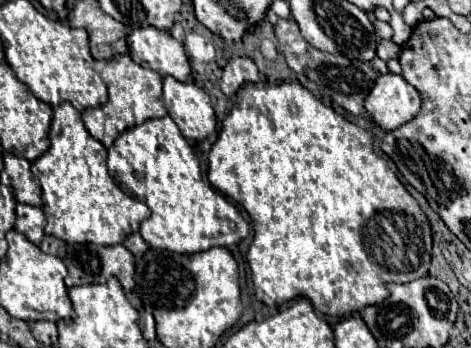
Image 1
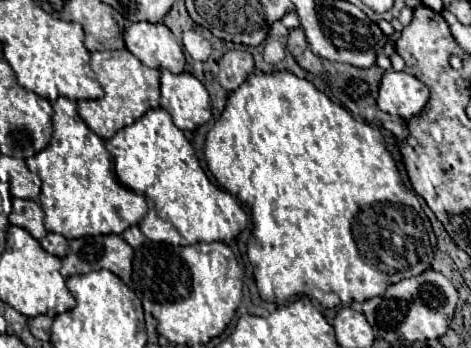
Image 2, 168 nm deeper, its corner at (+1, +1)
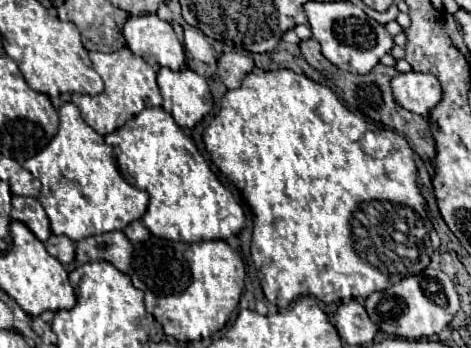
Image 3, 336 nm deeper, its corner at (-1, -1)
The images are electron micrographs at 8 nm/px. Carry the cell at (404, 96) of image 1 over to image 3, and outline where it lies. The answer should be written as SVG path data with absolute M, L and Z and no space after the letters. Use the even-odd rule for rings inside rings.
M398 74L392 78L392 92L402 108L420 116L428 116L442 100L442 86L434 74Z

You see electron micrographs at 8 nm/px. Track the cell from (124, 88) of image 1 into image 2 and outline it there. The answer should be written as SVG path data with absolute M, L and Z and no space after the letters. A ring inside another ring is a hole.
M104 50L90 54L90 66L100 82L104 96L98 100L80 100L78 114L86 122L86 126L100 136L102 140L112 138L118 130L130 126L138 118L142 118L148 110L160 106L160 72L144 66L136 56L124 50Z

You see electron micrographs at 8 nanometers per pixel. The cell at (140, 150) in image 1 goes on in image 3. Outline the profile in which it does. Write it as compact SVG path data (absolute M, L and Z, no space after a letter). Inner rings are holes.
M144 108L124 126L106 134L104 142L112 146L120 172L150 194L150 204L142 222L154 236L178 242L228 240L244 228L246 218L242 206L212 172L192 138L176 126L174 118L164 108Z

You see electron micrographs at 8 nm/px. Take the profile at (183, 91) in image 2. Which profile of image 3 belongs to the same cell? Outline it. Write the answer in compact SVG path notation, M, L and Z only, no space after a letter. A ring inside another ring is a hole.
M160 68L158 86L162 94L162 108L172 114L180 128L196 126L212 110L212 94L206 80L190 68L172 72Z

